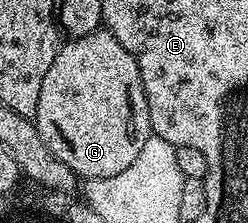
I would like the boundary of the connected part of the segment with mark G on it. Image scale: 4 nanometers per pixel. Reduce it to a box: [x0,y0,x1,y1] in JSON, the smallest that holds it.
[35,28,153,179]

